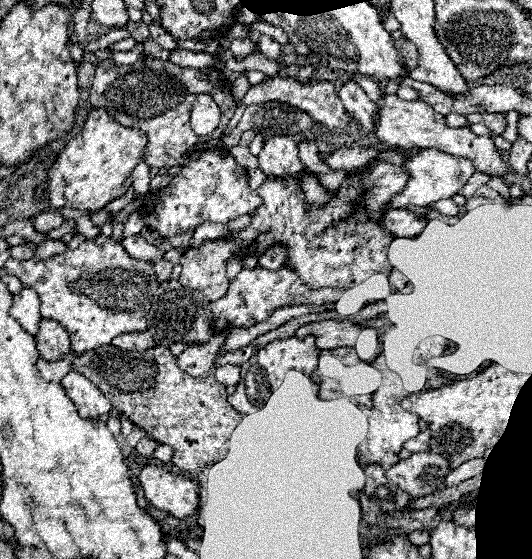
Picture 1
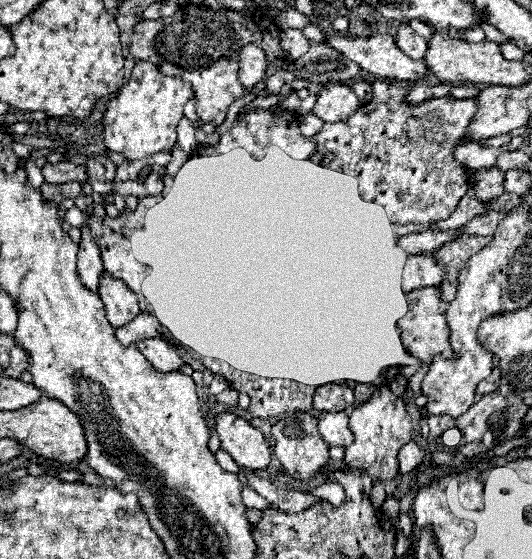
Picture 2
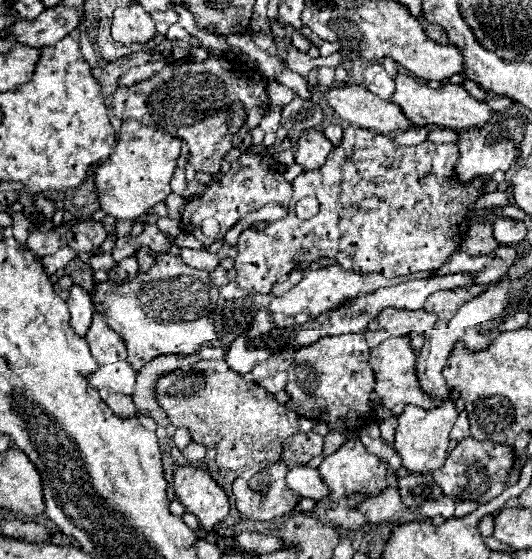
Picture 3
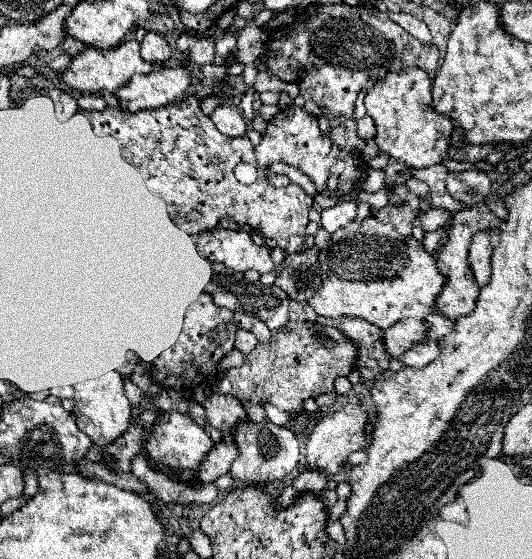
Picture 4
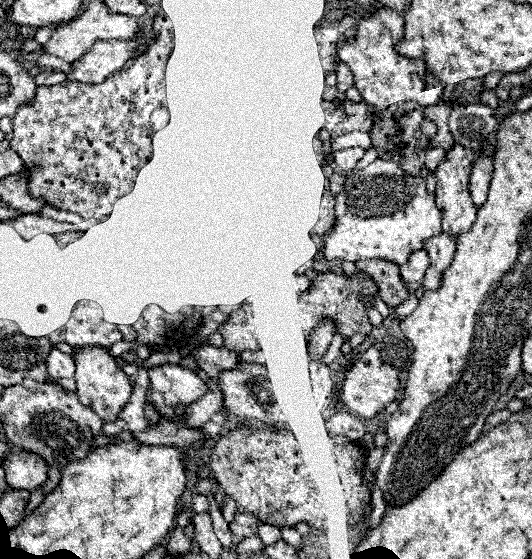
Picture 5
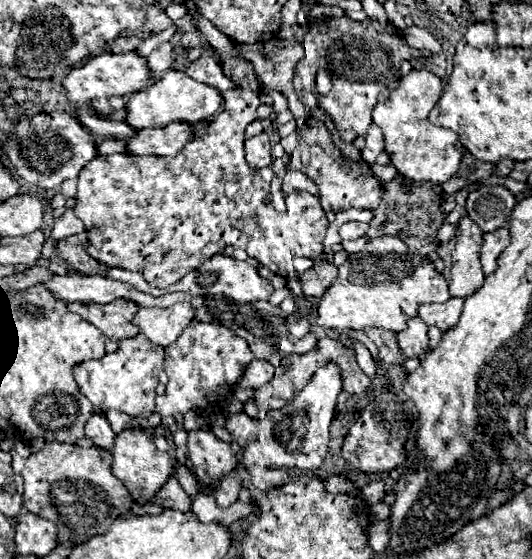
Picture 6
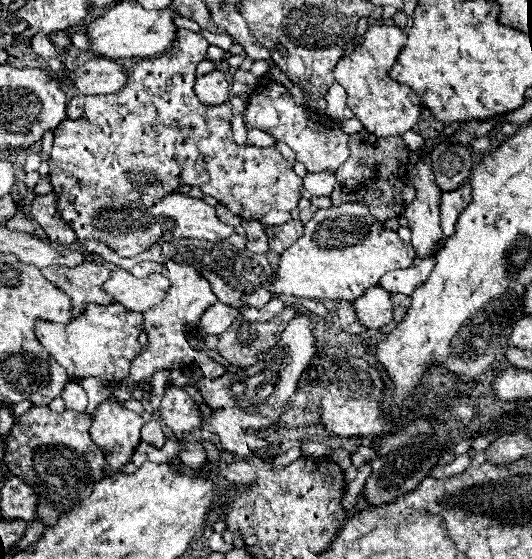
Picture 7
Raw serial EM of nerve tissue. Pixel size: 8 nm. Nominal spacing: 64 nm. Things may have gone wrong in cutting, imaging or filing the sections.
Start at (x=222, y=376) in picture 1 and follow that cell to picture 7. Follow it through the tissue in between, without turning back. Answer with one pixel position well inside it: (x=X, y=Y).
(x=216, y=320)

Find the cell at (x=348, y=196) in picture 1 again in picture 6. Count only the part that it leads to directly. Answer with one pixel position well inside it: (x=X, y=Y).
(x=176, y=214)

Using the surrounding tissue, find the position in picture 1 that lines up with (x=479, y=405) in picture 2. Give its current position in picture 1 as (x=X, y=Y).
(x=411, y=462)

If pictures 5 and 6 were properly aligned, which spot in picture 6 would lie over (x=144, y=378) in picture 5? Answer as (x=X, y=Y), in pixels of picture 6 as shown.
(x=184, y=452)

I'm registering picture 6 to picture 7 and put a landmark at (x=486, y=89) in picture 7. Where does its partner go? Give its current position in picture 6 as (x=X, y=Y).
(x=525, y=136)

